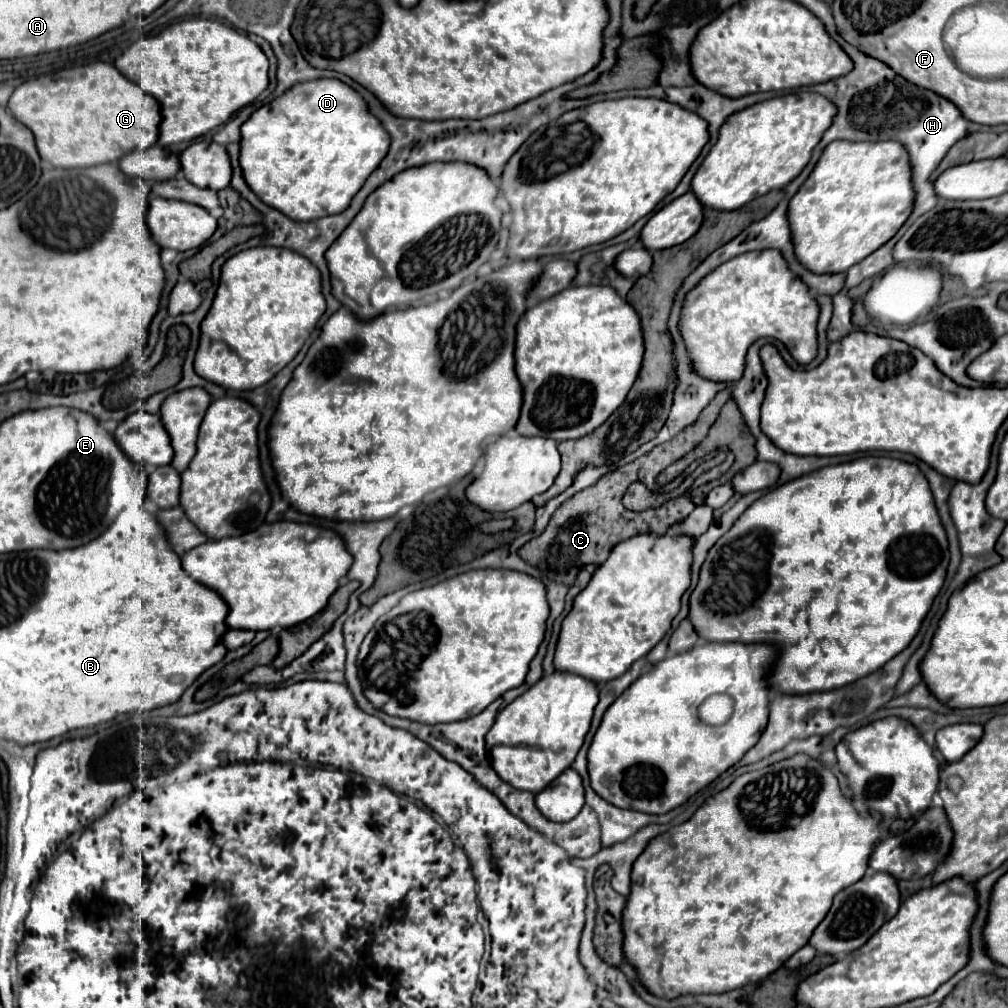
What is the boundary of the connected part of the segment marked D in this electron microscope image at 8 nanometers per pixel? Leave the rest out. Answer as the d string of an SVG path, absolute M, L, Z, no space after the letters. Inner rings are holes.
M313 79L297 83L281 97L259 107L241 125L241 169L251 191L269 207L295 221L313 221L341 213L349 207L353 195L365 179L377 169L389 151L391 137L375 115L369 113L365 99L339 79Z

